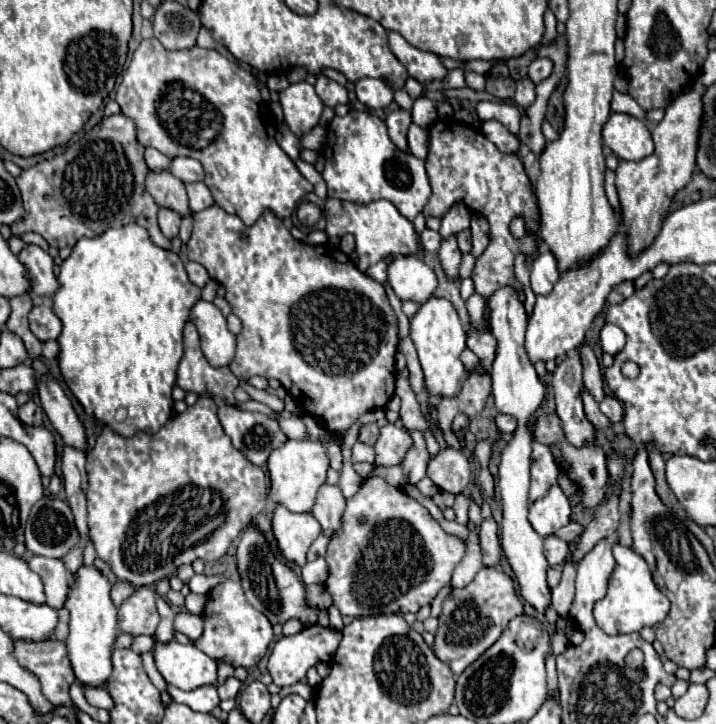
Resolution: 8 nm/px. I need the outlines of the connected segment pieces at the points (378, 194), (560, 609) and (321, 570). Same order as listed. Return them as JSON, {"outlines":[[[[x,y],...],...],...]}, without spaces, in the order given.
{"outlines":[[[[356,109],[348,111],[344,117],[336,115],[328,125],[322,155],[326,159],[322,177],[328,185],[328,197],[360,205],[368,205],[376,199],[388,199],[402,215],[406,215],[406,219],[412,221],[432,195],[424,161],[416,159],[412,153],[400,151],[390,141],[384,121],[376,115]]],[[[568,561],[562,571],[562,581],[552,589],[552,607],[562,619],[568,621],[568,633],[574,631],[570,623],[570,615],[568,615],[572,607],[572,599],[574,599],[574,577],[576,577],[576,565]]],[[[318,557],[316,561],[312,563],[306,563],[302,567],[302,581],[306,585],[312,585],[312,583],[324,583],[324,579],[328,579],[328,565],[324,561],[324,557]]]]}

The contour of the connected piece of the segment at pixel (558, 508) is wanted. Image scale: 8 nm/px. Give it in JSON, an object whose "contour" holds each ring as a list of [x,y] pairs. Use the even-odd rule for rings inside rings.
{"contour":[[[554,485],[544,499],[538,499],[530,505],[530,523],[534,531],[542,537],[552,535],[570,521],[570,503],[564,491]]]}

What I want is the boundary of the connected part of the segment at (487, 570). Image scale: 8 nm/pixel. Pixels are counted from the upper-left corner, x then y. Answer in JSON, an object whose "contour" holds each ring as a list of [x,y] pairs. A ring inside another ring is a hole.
{"contour":[[[482,567],[472,583],[468,583],[464,589],[452,591],[446,597],[442,613],[438,617],[440,627],[436,633],[434,651],[438,659],[452,669],[454,675],[460,675],[492,643],[496,643],[508,621],[516,615],[522,615],[522,601],[514,591],[514,581],[494,567]]]}

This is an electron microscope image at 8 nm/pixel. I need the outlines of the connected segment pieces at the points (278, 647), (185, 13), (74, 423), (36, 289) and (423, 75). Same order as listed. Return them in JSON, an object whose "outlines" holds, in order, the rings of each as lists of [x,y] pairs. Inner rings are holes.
{"outlines":[[[[310,625],[304,627],[300,633],[290,635],[290,637],[282,637],[276,641],[270,659],[268,659],[268,671],[274,679],[274,683],[278,687],[288,687],[290,683],[296,683],[300,679],[306,677],[306,671],[322,661],[330,661],[332,655],[336,653],[336,647],[340,645],[342,633],[338,629],[332,627],[322,627],[322,625]]],[[[164,1],[154,15],[154,37],[166,49],[188,49],[196,45],[200,19],[194,11],[176,1]]],[[[46,373],[40,377],[38,383],[38,395],[42,401],[42,407],[54,425],[54,429],[62,435],[66,445],[72,445],[76,449],[86,449],[86,435],[84,435],[84,425],[80,423],[78,415],[72,409],[70,399],[58,385],[58,381]]],[[[28,245],[20,251],[18,259],[24,265],[26,277],[32,283],[30,293],[38,297],[52,297],[60,289],[60,283],[54,275],[54,261],[46,251],[36,245]]],[[[394,31],[388,33],[388,45],[390,45],[390,51],[396,55],[396,59],[406,67],[408,75],[418,79],[420,83],[432,83],[432,81],[446,79],[448,69],[442,65],[438,55],[412,47],[402,35]]]]}

